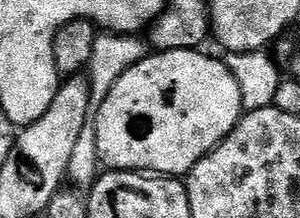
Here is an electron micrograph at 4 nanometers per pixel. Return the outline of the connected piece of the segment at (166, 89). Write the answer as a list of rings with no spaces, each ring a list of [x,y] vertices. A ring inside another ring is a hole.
[[[152,52],[114,84],[94,119],[98,152],[105,167],[184,176],[235,128],[244,110],[239,82],[225,61],[200,53],[204,52]]]

